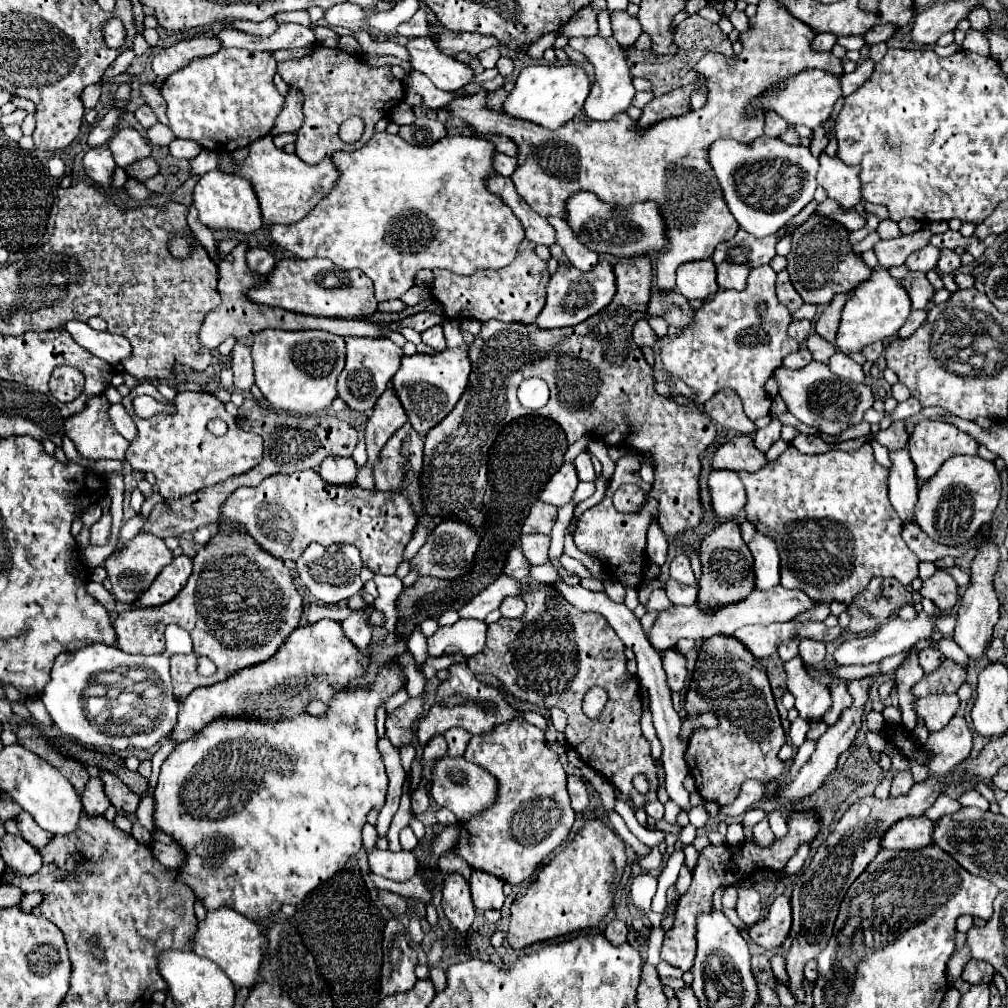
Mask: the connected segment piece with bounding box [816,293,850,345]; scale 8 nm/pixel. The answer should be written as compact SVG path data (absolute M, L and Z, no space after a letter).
M846 293L846 295L836 295L836 297L832 299L832 303L824 309L822 317L820 317L818 323L816 323L816 333L818 333L822 339L826 339L830 345L834 345L836 331L838 331L838 323L840 323L840 311L842 311L844 303L848 301L848 297L850 297L850 293Z

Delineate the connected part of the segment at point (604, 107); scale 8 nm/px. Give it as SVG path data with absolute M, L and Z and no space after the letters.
M574 37L570 39L570 47L578 53L582 53L592 65L594 65L594 73L596 73L596 81L592 83L590 95L586 99L586 107L584 113L588 119L594 121L610 121L614 119L614 115L624 113L634 97L634 87L632 87L632 75L626 63L626 55L624 49L616 43L614 37Z

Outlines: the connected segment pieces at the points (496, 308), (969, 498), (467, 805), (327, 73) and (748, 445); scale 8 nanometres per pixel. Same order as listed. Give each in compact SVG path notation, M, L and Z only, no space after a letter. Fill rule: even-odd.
M524 239L518 247L518 253L514 257L514 261L502 269L482 269L474 275L454 275L452 271L446 269L438 269L432 271L434 273L434 281L430 285L430 295L444 307L444 315L450 319L478 319L478 321L490 321L490 319L498 319L504 323L532 323L534 317L542 311L544 301L546 301L546 285L550 281L550 273L548 273L548 263L542 261L536 251L534 251L534 243L530 243L528 239Z
M978 455L950 457L938 473L920 487L916 503L916 523L942 545L960 545L972 539L982 525L986 525L1002 495L1000 473L992 461Z
M442 757L434 769L432 769L432 789L430 789L434 801L440 805L454 811L458 821L466 821L470 815L484 811L490 807L496 799L496 779L484 771L482 767L468 763L464 757Z
M314 45L306 57L278 63L278 73L304 95L304 123L298 131L296 155L306 163L318 163L334 151L360 149L374 135L376 121L390 115L392 107L404 99L404 87L392 77L390 65L370 67L358 55L350 55L338 47ZM352 115L364 119L364 133L356 143L344 143L338 137L338 127Z
M740 435L718 447L712 469L726 471L760 471L766 465L766 457L754 447L752 437Z

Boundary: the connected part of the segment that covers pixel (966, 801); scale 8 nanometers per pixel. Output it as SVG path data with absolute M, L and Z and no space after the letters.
M966 791L960 799L958 799L958 803L960 805L964 805L964 807L980 807L982 811L988 811L990 809L990 803L978 793L978 791Z

